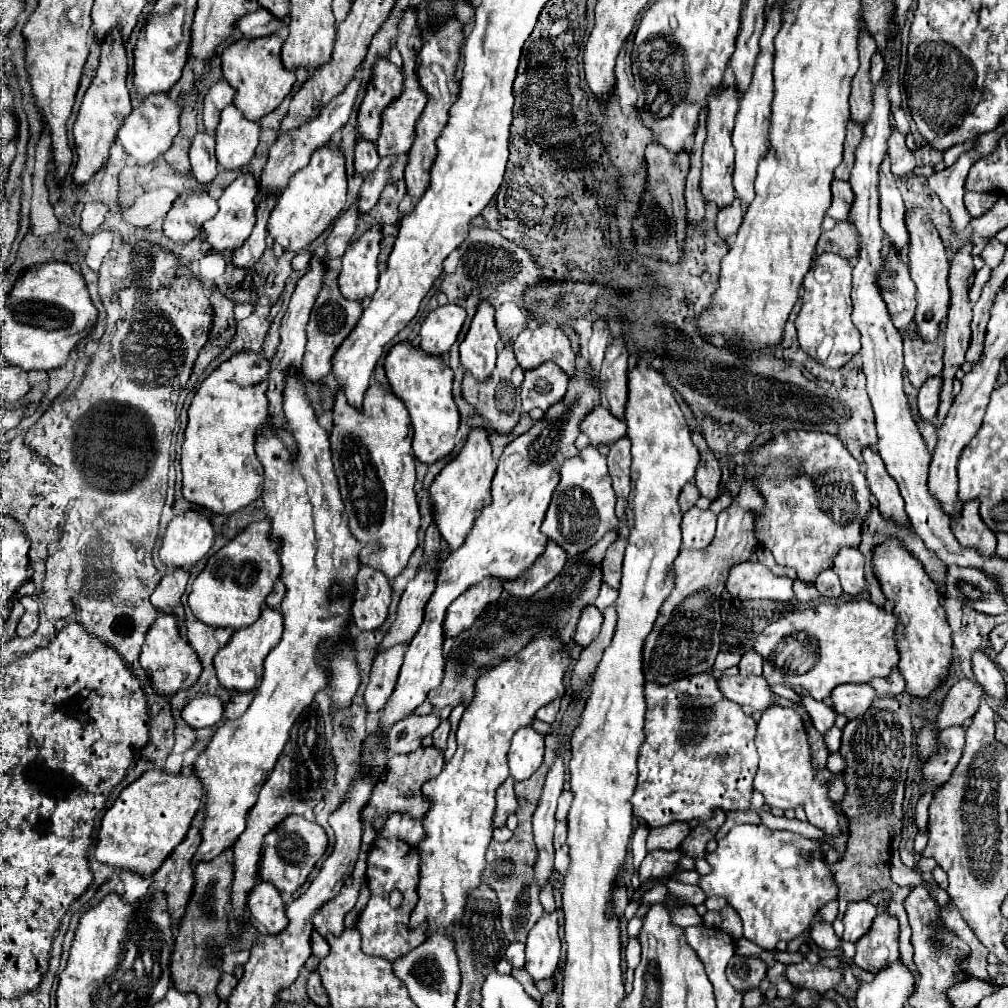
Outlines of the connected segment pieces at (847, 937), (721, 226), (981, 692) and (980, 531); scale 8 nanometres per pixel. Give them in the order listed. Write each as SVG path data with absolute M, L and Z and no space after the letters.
M855 901L847 907L847 913L843 917L845 923L845 933L843 933L843 941L849 943L857 943L857 939L861 939L873 925L877 911L869 901Z
M735 199L733 205L729 205L717 213L717 221L715 221L717 235L723 239L733 237L741 227L741 219L743 219L743 207L741 207L741 201Z
M959 679L947 693L941 713L937 717L937 727L945 729L949 725L961 725L967 717L973 717L979 707L979 699L987 697L985 689L971 679Z
M971 501L963 505L963 515L959 521L951 523L953 527L953 535L957 537L957 541L963 547L973 547L977 551L981 551L981 555L989 557L995 555L995 547L997 547L997 537L995 533L981 521L979 517L979 503Z

